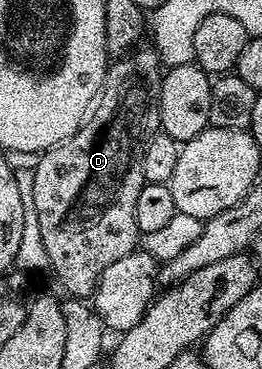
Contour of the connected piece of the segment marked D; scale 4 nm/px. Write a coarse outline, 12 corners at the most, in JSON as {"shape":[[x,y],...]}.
{"shape":[[154,48],[108,64],[29,195],[75,299],[136,252]]}

